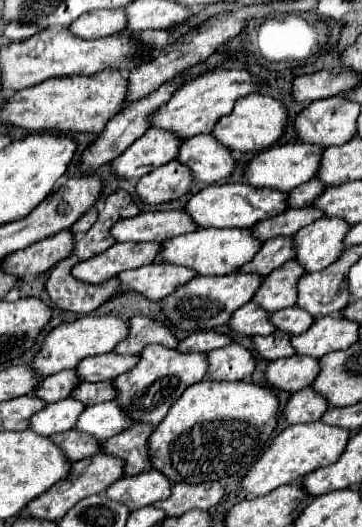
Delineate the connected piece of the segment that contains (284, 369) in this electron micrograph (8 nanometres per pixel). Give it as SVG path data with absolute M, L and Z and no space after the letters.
M307 355L283 357L267 367L267 383L279 391L301 391L309 387L319 375L319 359Z

